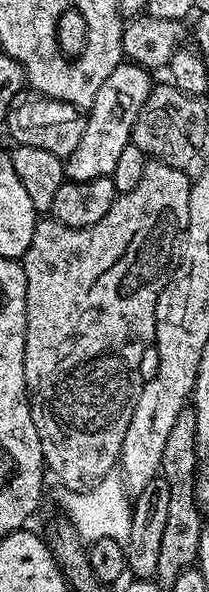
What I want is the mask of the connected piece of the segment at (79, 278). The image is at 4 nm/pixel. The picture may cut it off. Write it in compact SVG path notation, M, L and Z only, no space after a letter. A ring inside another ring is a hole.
M156 160L146 161L143 168L143 180L131 188L131 192L122 194L111 204L107 216L99 220L99 224L91 224L87 228L71 228L56 220L38 221L35 236L31 236L31 244L23 259L25 267L25 392L27 395L27 412L37 429L41 441L41 451L45 457L46 467L53 470L61 479L61 486L66 490L92 490L98 482L110 477L109 470L118 465L123 436L127 436L127 424L131 424L131 412L135 412L135 404L141 395L141 373L139 360L143 360L143 352L154 345L155 308L165 283L169 280L175 255L179 250L179 239L188 216L188 196L191 178L185 170L176 170Z

